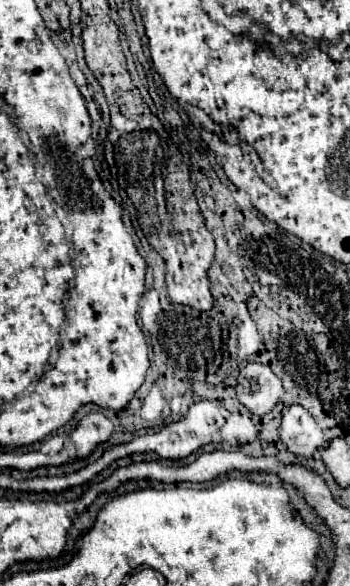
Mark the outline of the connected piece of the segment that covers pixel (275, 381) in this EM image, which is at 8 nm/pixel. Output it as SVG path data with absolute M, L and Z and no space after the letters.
M248 363L238 375L238 401L246 405L254 415L266 415L284 395L282 381L272 373L268 365Z

